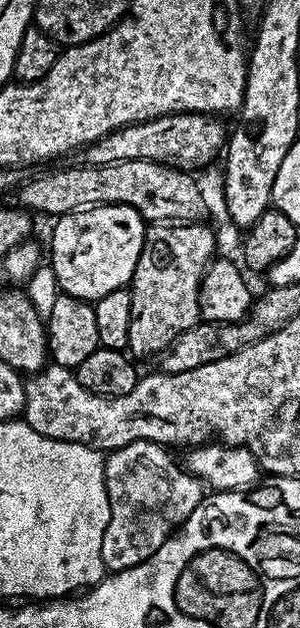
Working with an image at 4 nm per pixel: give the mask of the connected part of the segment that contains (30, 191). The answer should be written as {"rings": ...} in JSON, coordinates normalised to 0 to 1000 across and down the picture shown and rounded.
{"rings":[[[410,253],[347,266],[260,264],[170,272],[160,279],[93,283],[67,291],[60,328],[93,339],[133,336],[143,342],[193,346],[283,330],[400,323],[457,333],[477,350],[503,358],[560,352],[663,352],[690,336],[677,304],[633,271],[523,260],[513,253]]]}

